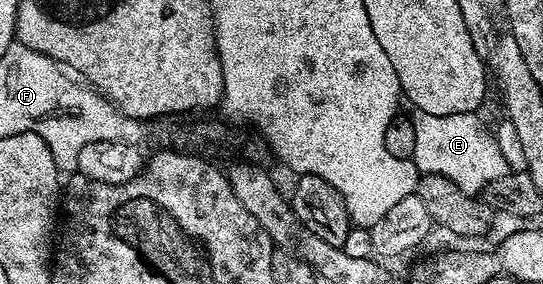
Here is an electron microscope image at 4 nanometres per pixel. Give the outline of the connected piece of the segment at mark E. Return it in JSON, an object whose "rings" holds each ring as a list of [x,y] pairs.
{"rings":[[[414,111],[411,116],[415,126],[412,161],[418,171],[445,177],[469,195],[478,195],[495,178],[505,177],[511,171],[511,164],[503,153],[497,151],[494,138],[482,129],[483,122],[479,117],[474,112],[433,115]]]}

